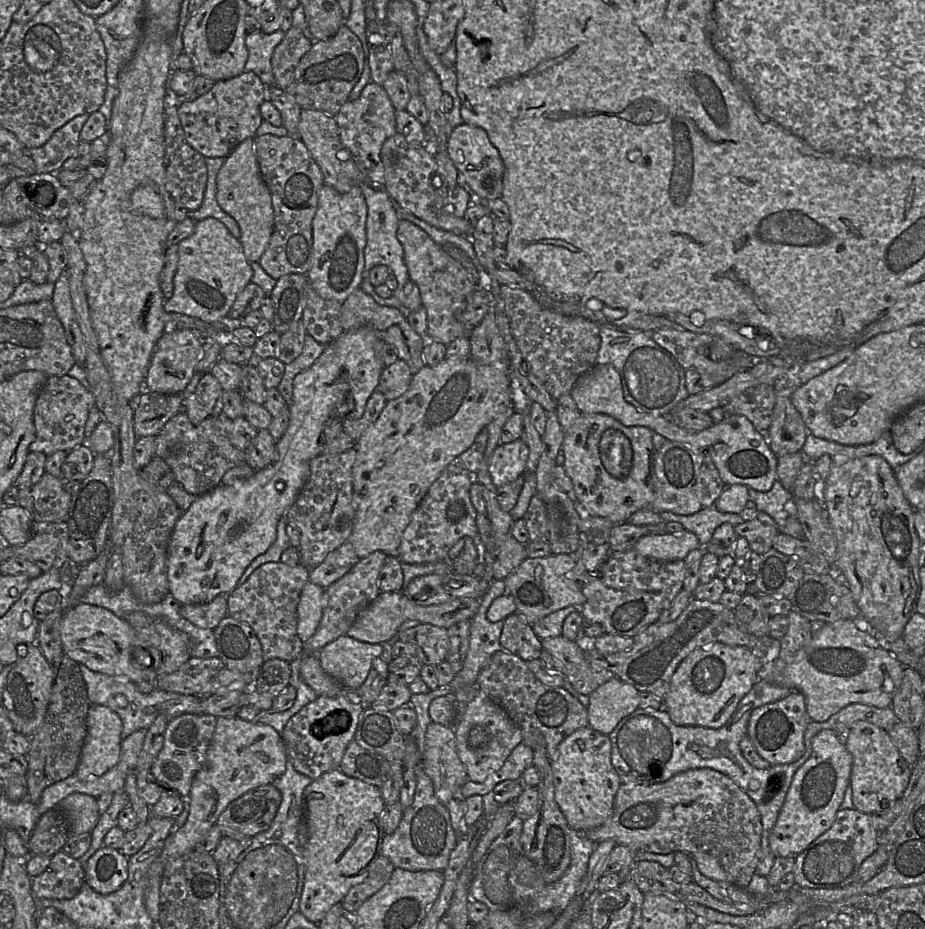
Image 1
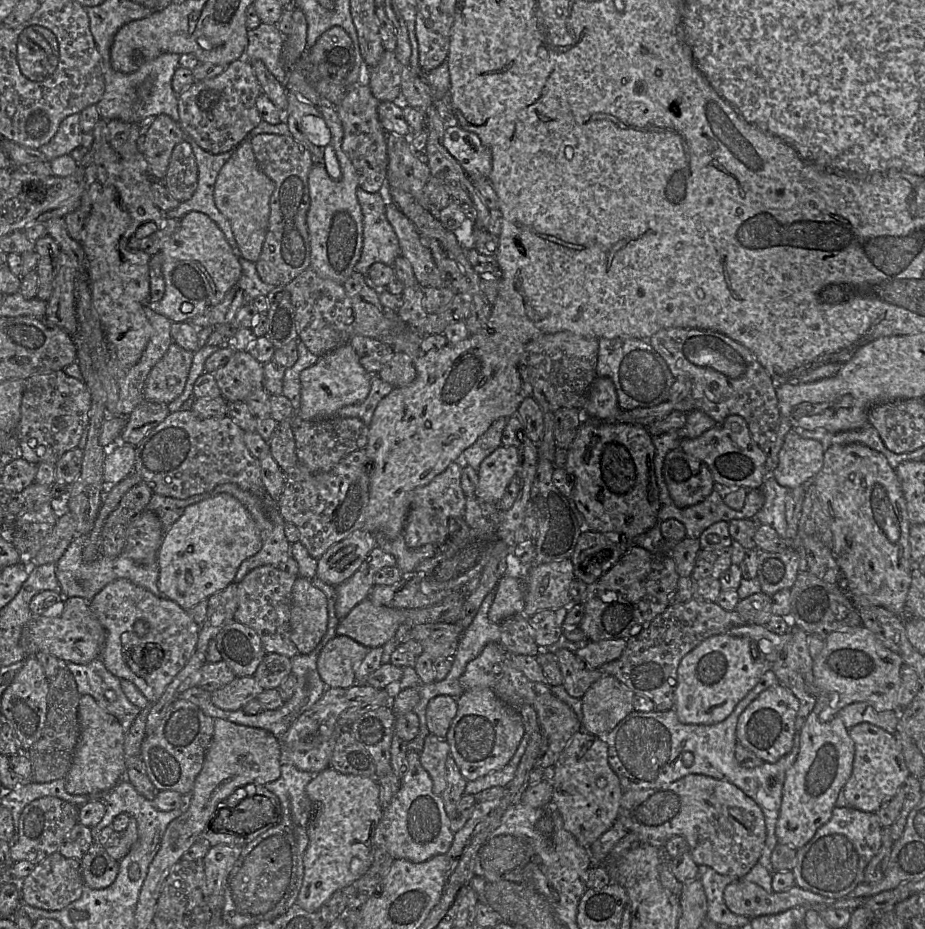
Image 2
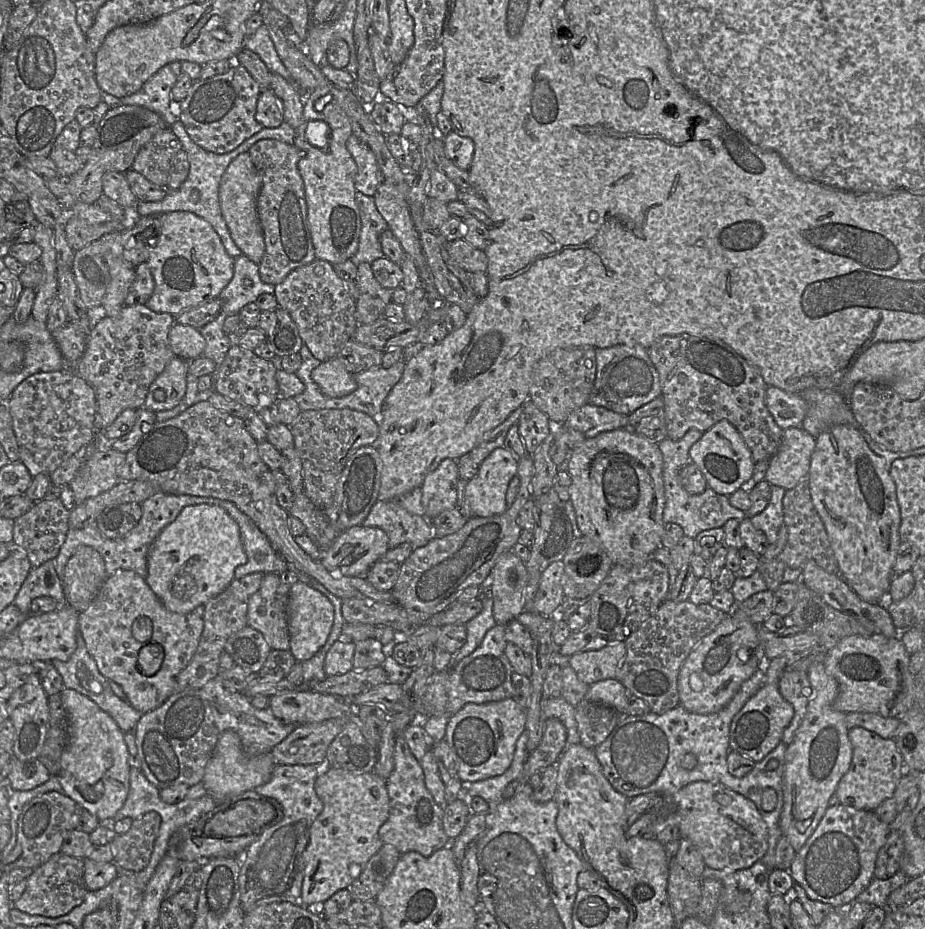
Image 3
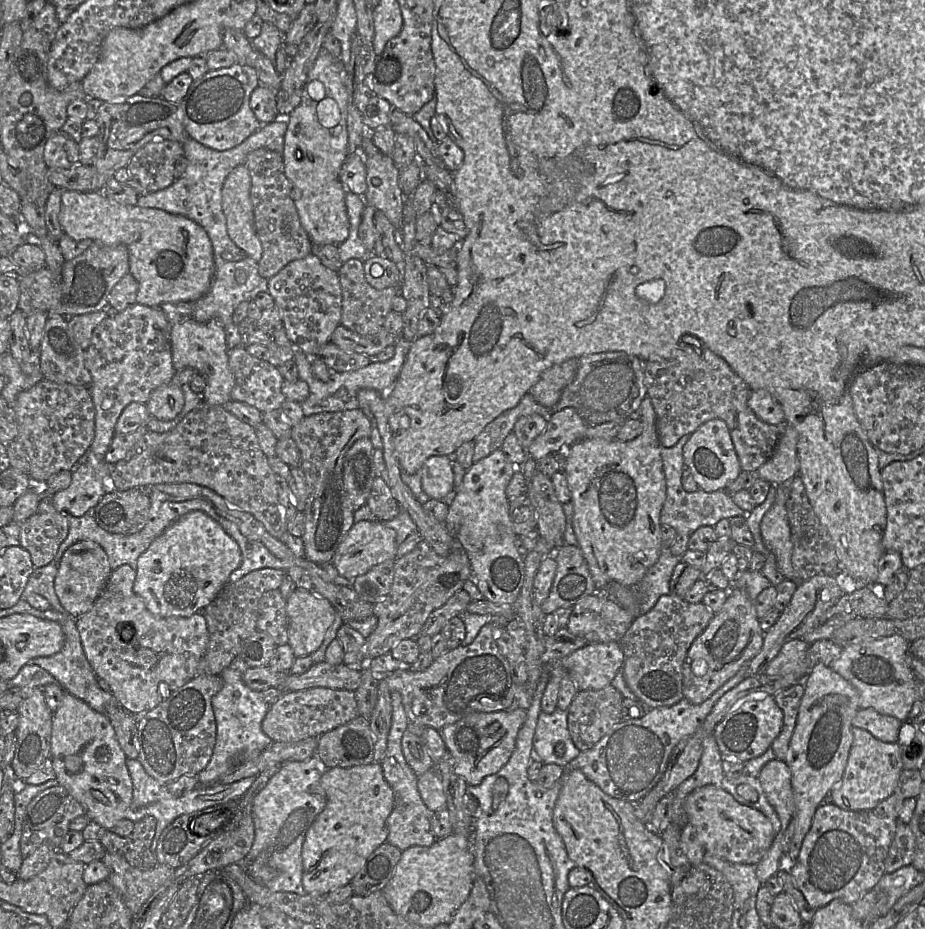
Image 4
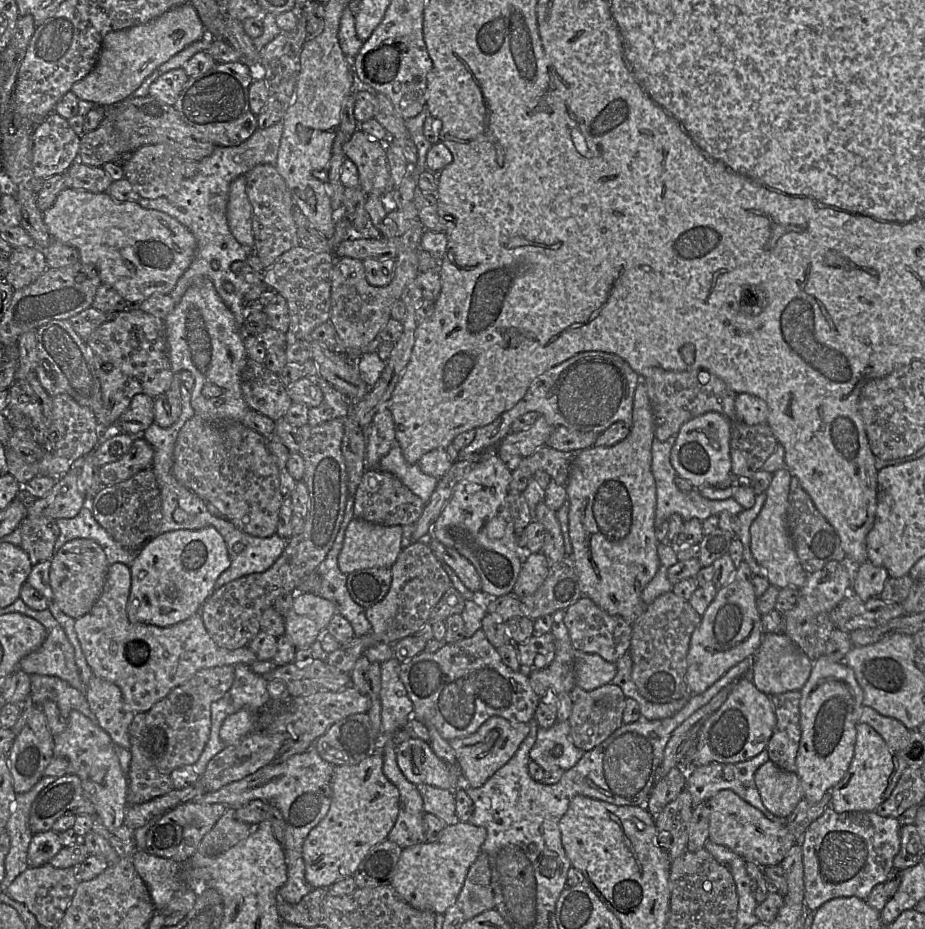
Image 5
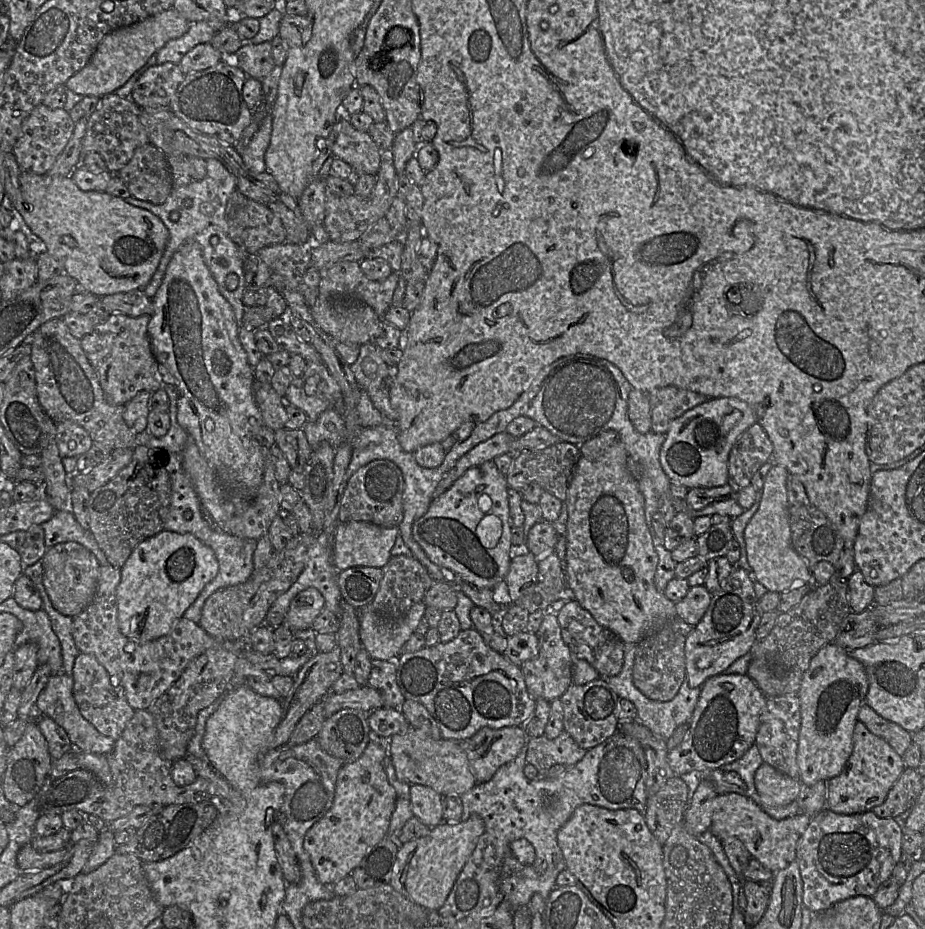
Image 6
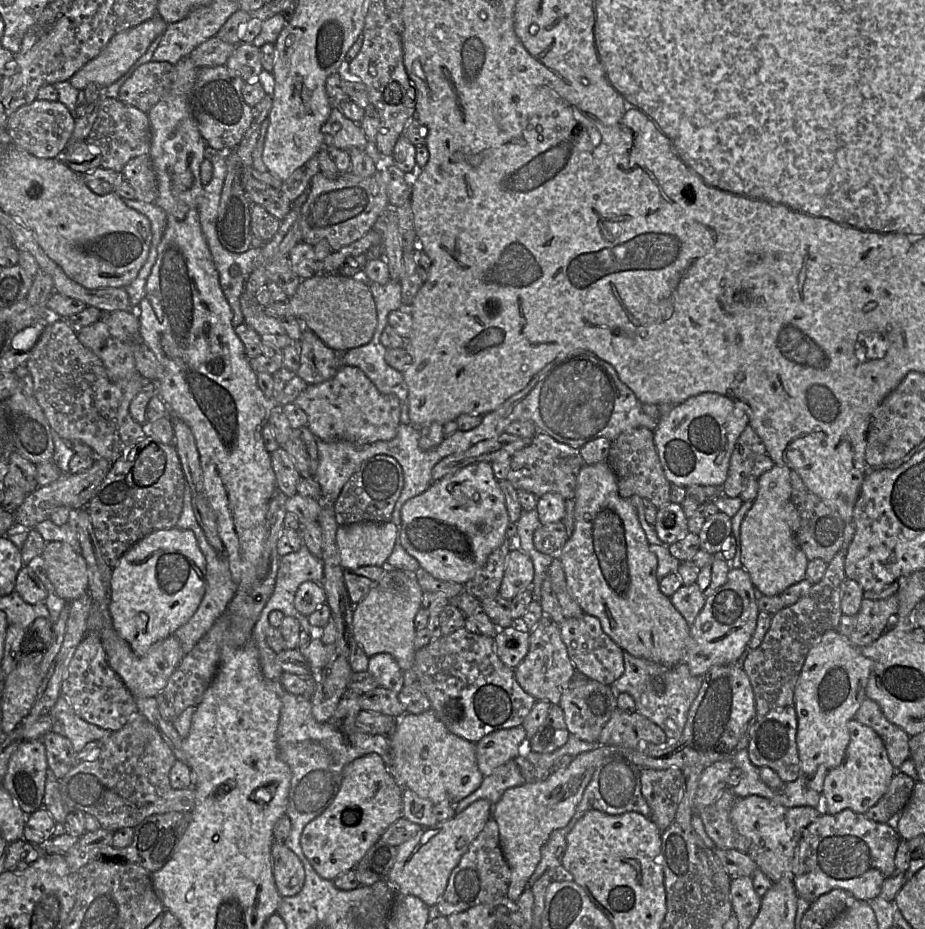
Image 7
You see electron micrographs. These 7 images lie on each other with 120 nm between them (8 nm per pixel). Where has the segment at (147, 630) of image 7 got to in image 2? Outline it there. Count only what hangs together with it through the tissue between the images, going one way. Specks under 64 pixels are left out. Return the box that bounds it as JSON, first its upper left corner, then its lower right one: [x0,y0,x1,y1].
[157,493,261,610]

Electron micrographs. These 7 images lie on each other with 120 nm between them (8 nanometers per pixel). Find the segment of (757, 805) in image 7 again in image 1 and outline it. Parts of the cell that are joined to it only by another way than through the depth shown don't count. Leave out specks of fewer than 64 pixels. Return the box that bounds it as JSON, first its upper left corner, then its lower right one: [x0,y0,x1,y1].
[584,768,762,888]

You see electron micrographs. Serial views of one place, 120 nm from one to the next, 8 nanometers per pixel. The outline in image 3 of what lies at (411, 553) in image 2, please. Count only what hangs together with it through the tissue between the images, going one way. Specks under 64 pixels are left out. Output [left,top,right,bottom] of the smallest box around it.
[361,487,435,549]

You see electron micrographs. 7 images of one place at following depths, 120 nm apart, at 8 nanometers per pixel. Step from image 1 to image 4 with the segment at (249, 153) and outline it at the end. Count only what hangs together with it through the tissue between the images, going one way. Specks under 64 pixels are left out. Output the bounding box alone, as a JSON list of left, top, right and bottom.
[222,163,263,261]

